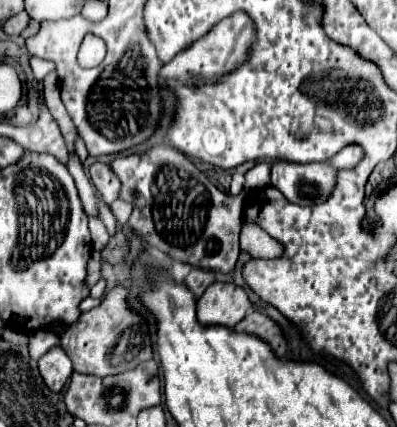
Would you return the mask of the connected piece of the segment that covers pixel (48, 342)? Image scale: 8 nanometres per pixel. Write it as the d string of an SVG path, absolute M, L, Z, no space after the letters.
M33 333L29 335L29 355L31 359L39 361L41 355L45 355L49 349L61 347L61 341L53 333Z

